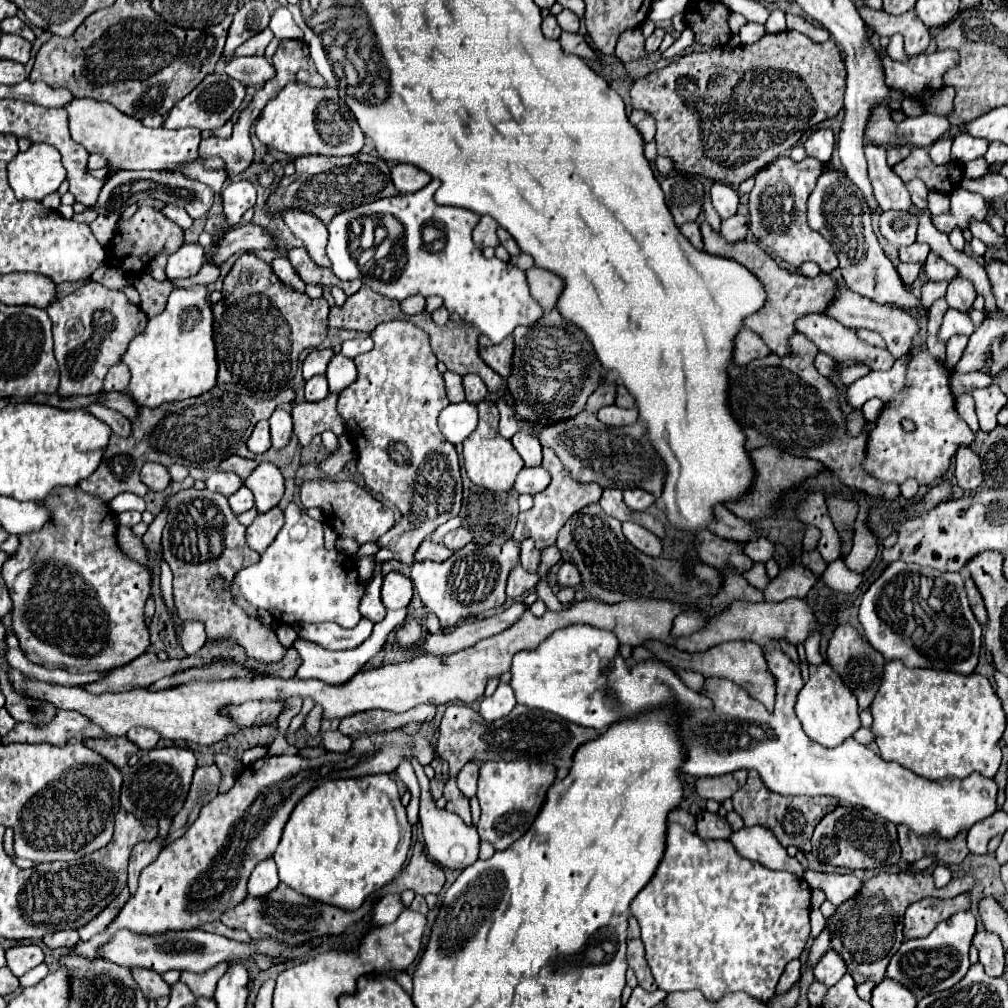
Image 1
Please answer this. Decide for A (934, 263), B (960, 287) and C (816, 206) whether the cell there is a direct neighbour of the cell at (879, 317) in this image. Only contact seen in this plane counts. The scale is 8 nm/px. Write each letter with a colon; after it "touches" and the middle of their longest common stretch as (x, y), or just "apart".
A: apart
B: apart
C: touches (874, 300)

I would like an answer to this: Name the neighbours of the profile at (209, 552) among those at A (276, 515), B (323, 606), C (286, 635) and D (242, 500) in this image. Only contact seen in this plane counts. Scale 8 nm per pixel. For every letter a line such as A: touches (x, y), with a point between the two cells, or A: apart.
A: touches (248, 542)
B: touches (245, 567)
C: touches (278, 639)
D: touches (230, 507)

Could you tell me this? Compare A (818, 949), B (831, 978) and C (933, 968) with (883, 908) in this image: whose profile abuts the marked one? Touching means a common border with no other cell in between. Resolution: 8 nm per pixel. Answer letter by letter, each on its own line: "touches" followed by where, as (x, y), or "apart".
A: touches (830, 935)
B: touches (842, 958)
C: touches (891, 957)

